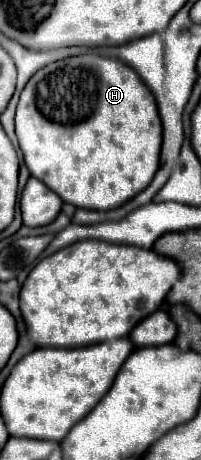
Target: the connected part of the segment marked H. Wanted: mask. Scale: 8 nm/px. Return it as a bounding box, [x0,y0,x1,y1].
[16,53,162,211]

